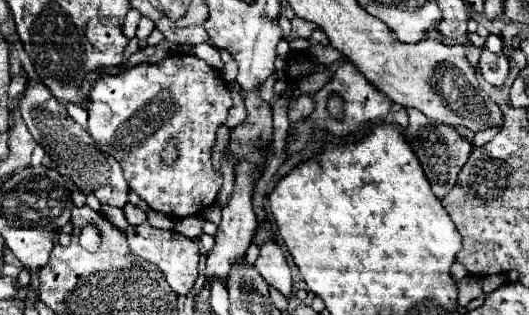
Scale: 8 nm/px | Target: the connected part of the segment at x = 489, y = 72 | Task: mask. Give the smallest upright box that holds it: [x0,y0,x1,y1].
[480,46,510,86]

